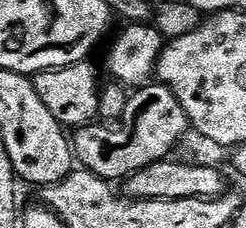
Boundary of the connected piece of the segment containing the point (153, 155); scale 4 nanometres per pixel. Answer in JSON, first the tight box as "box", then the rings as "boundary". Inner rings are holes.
{"box":[71,82,190,182],"boundary":[[[150,82],[129,96],[127,110],[123,110],[116,126],[94,122],[76,129],[71,136],[73,155],[84,171],[94,172],[99,178],[110,182],[121,182],[143,170],[143,166],[151,166],[151,162],[166,159],[172,153],[169,151],[190,128],[187,114],[183,106],[179,106],[173,91],[163,83]]]}

